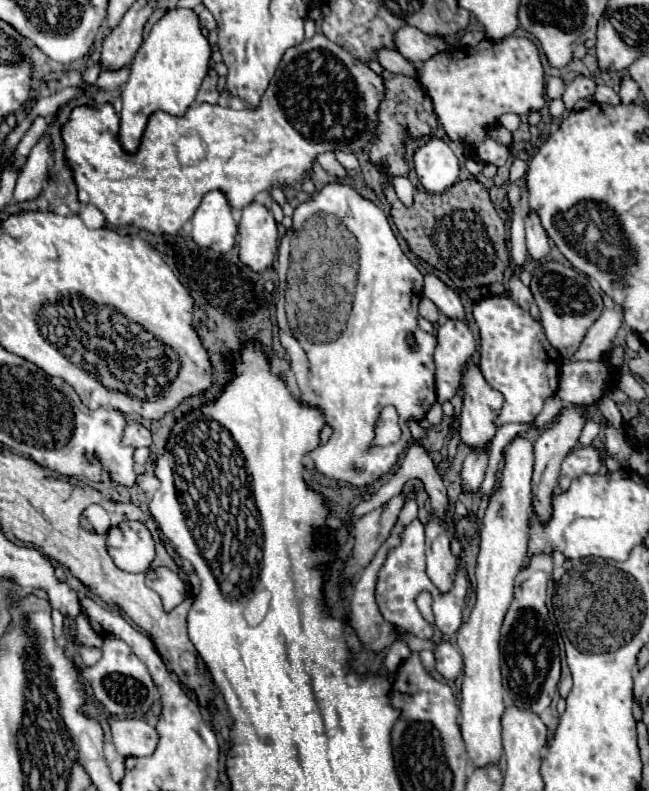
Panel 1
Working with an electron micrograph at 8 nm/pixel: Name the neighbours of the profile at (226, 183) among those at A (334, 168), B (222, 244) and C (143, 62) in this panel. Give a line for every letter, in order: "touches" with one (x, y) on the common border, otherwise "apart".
A: touches (324, 153)
B: touches (205, 194)
C: touches (145, 128)

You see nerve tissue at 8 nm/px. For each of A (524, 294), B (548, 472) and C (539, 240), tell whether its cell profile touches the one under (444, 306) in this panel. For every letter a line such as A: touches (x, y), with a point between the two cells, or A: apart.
A: apart
B: apart
C: apart

